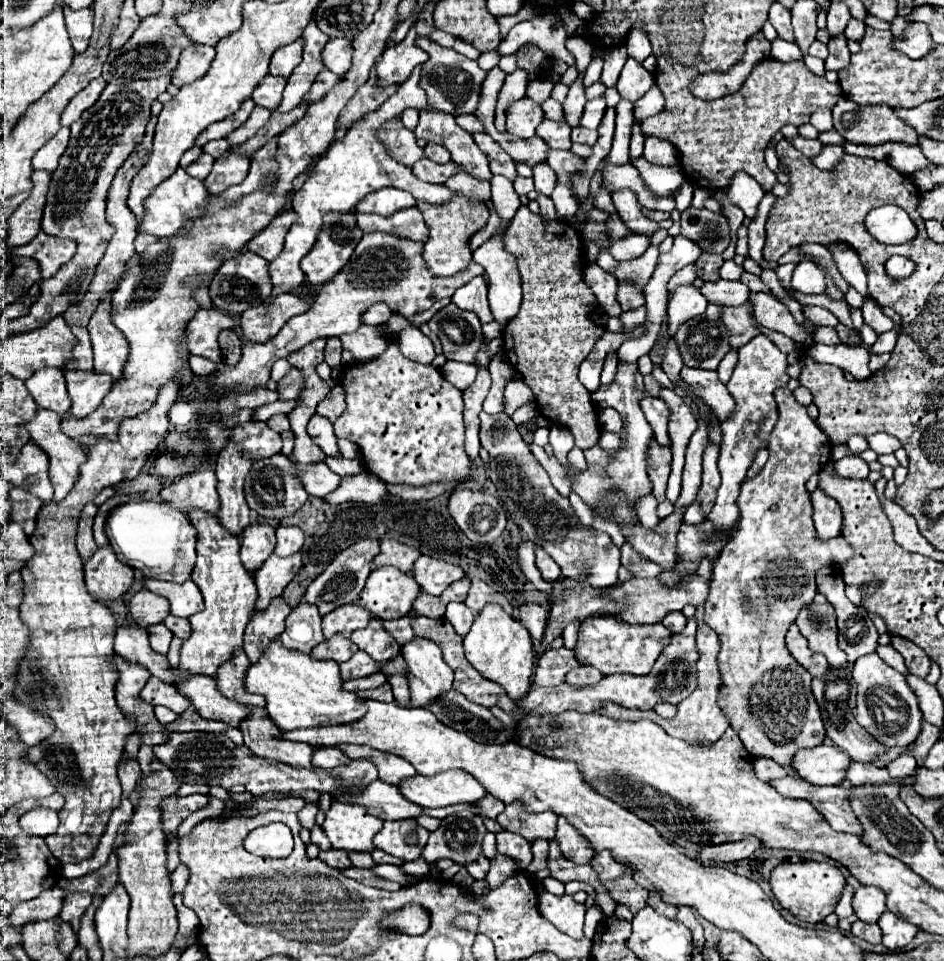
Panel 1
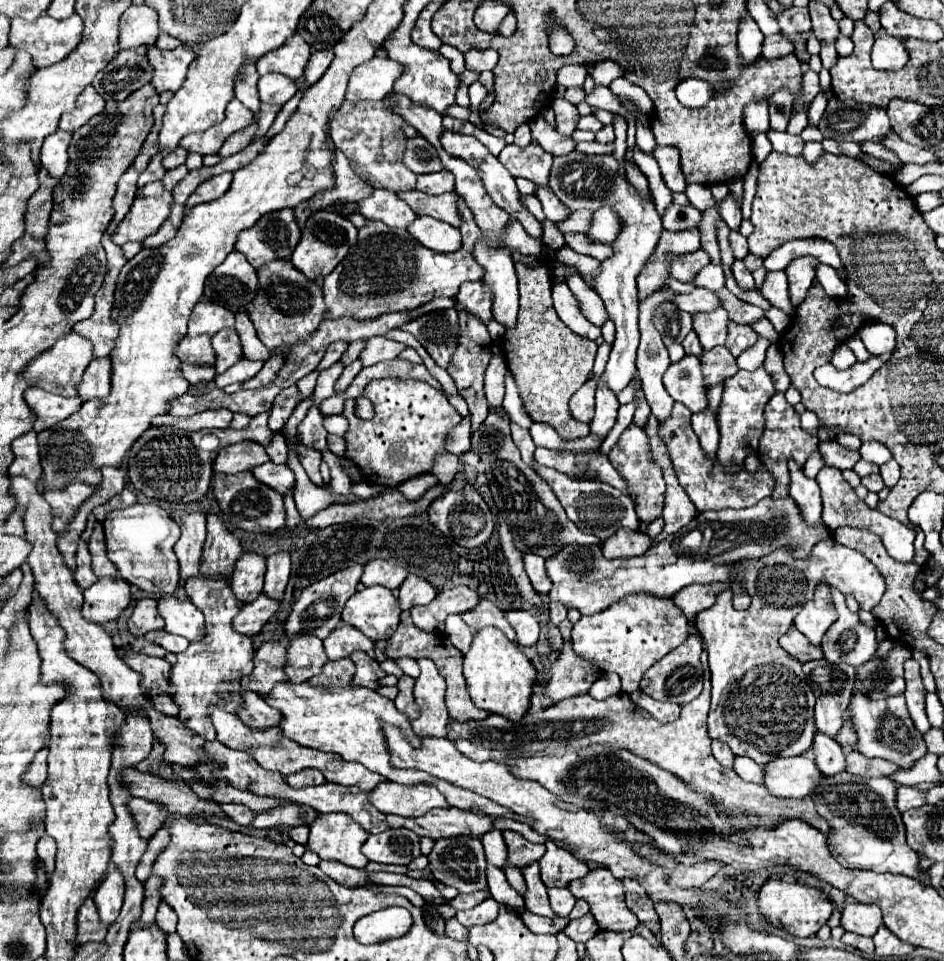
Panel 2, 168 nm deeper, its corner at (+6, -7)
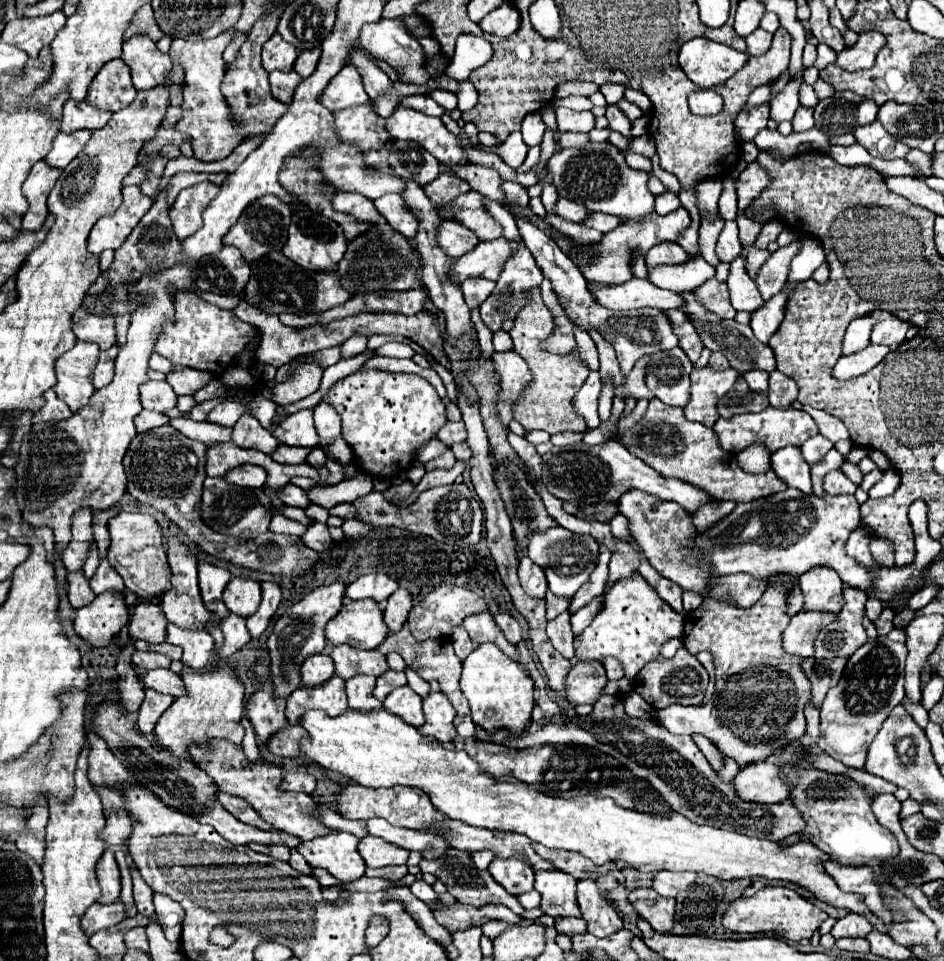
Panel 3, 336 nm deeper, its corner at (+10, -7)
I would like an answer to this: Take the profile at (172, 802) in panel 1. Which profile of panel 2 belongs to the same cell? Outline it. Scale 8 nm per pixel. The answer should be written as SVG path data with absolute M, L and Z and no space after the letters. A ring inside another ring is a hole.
M135 797L133 801L129 801L127 807L133 813L143 839L151 839L157 833L157 829L161 829L165 825L165 821L171 817L165 805L145 801L141 797Z

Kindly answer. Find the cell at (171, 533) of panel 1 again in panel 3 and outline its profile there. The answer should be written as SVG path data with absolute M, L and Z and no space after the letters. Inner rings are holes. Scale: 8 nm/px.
M125 513L109 519L109 533L111 533L111 547L107 553L109 563L115 567L115 571L123 577L125 587L133 593L137 593L143 599L157 599L165 591L169 591L169 563L165 559L165 547L161 537L161 527L157 525L153 515L147 513Z

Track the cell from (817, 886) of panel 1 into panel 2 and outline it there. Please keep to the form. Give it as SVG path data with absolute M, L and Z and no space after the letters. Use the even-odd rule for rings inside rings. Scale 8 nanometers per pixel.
M781 879L767 881L759 891L759 911L771 921L775 927L789 931L795 937L815 935L831 917L833 903L819 887L803 885L803 883L787 883Z

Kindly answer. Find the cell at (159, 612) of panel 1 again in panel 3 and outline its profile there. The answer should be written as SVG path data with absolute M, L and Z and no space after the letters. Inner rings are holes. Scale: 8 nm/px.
M139 603L131 617L129 633L133 639L143 639L147 643L161 643L167 639L165 627L167 627L167 619L159 605Z

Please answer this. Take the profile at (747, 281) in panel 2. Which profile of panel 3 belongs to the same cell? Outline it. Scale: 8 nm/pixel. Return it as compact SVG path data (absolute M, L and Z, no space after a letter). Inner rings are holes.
M741 257L731 261L727 285L729 285L729 293L731 293L731 303L737 311L749 311L751 313L763 305L763 299L755 287L755 281L747 275L745 261Z

